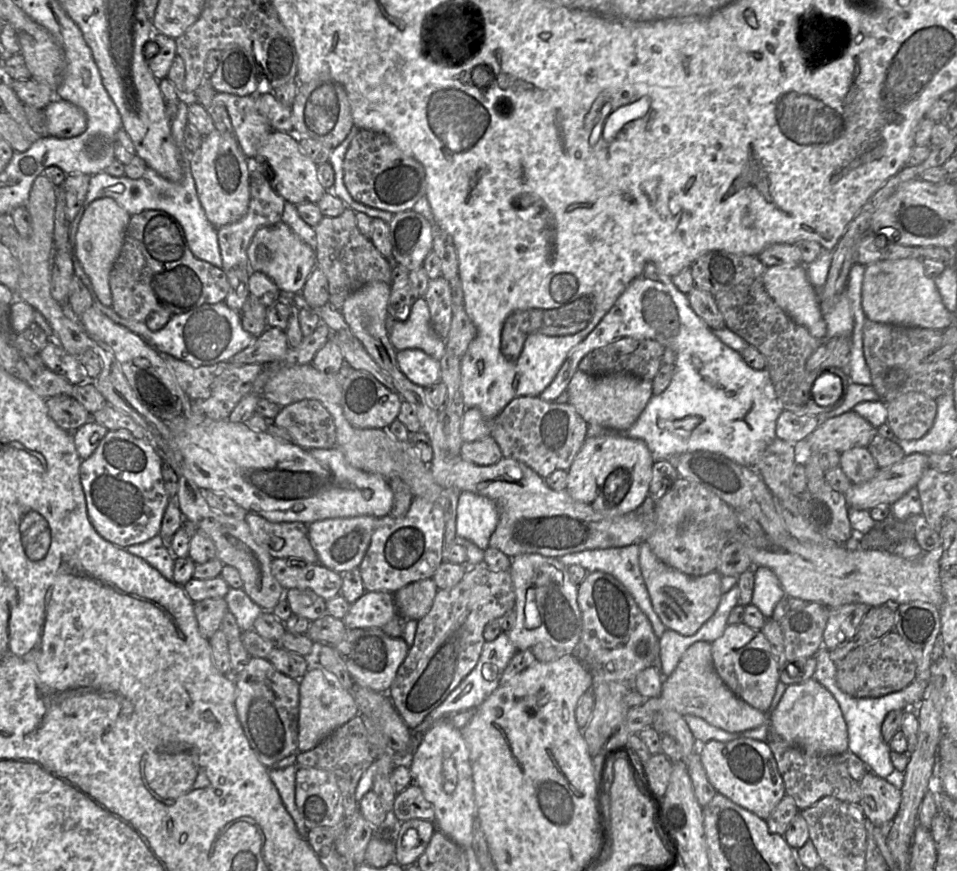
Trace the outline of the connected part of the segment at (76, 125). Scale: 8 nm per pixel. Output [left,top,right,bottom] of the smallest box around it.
[44,98,87,138]

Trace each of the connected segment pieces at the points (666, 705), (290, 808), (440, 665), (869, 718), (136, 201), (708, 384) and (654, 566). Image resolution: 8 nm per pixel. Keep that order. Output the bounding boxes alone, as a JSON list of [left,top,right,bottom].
[[626,641,765,734],[269,764,307,838],[388,563,515,728],[813,647,931,778],[105,101,222,268],[539,269,784,468],[634,541,723,636]]

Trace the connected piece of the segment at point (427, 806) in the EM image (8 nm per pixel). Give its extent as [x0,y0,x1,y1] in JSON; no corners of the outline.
[392,782,434,823]

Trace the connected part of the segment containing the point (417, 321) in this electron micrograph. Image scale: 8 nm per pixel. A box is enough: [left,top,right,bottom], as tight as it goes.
[389,297,446,360]

